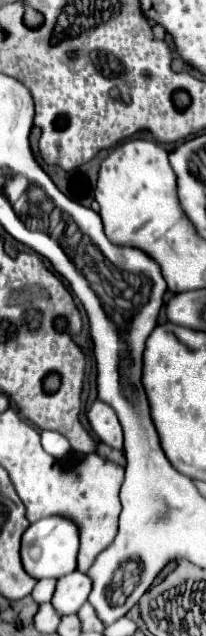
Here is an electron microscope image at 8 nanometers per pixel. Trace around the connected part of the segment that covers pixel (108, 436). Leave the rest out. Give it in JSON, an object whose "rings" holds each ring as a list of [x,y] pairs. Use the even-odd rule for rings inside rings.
{"rings":[[[96,399],[88,411],[88,421],[90,421],[92,431],[102,443],[114,449],[122,449],[122,427],[110,405]]]}

